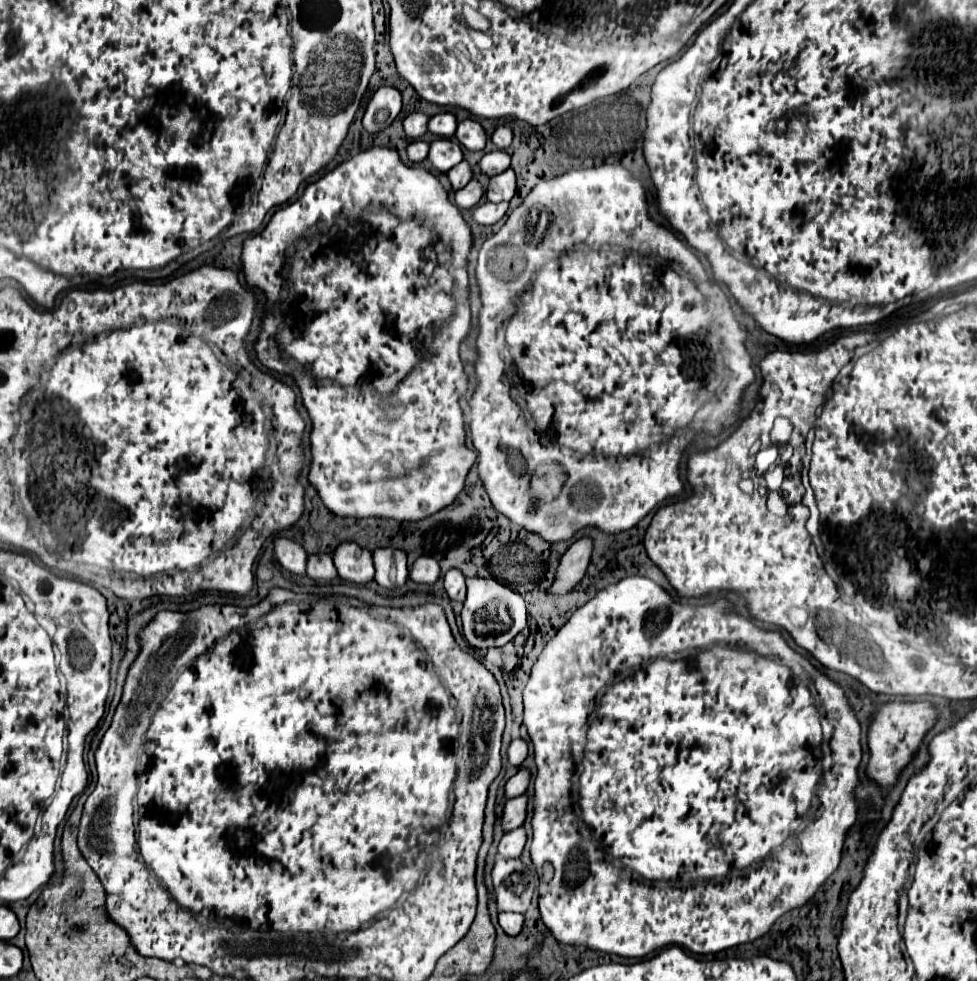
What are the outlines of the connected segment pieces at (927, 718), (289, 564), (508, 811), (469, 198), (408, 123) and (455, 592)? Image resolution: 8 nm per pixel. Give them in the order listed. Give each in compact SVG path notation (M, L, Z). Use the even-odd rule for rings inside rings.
M927 701L919 703L887 703L883 705L871 725L869 731L869 765L867 765L867 775L875 779L881 787L889 787L897 781L899 771L911 761L913 753L919 749L925 733L933 727L937 719L937 711L931 707Z
M275 539L275 557L291 573L303 577L307 573L307 553L301 545L289 539Z
M525 795L509 799L505 803L503 817L501 817L501 829L503 829L503 833L513 831L513 829L517 829L517 827L523 825L523 821L525 821L525 809L527 809L527 797Z
M471 179L463 189L459 189L459 191L455 193L455 205L457 205L459 209L473 209L473 207L479 203L481 195L483 195L481 183L475 181L475 179Z
M411 113L405 117L403 125L405 125L405 133L409 139L421 139L427 131L427 121L429 117L425 113Z
M457 569L445 573L445 593L451 601L465 601L465 577L459 575Z

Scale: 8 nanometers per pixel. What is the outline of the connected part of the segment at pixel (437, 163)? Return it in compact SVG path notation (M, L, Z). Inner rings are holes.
M435 139L431 143L431 151L429 151L429 157L431 165L441 171L441 173L447 173L451 167L455 167L461 159L463 159L463 153L461 153L461 147L457 141L453 139Z

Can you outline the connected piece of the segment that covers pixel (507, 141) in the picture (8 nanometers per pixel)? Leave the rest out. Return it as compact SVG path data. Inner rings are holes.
M497 127L495 133L491 135L493 143L499 147L499 149L507 149L511 145L511 139L513 139L513 131L509 127Z

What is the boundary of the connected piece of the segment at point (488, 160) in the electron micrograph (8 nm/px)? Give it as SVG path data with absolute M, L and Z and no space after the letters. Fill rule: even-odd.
M491 151L483 155L483 159L479 161L479 169L487 177L503 173L505 169L509 169L509 165L511 165L511 157L505 151Z

